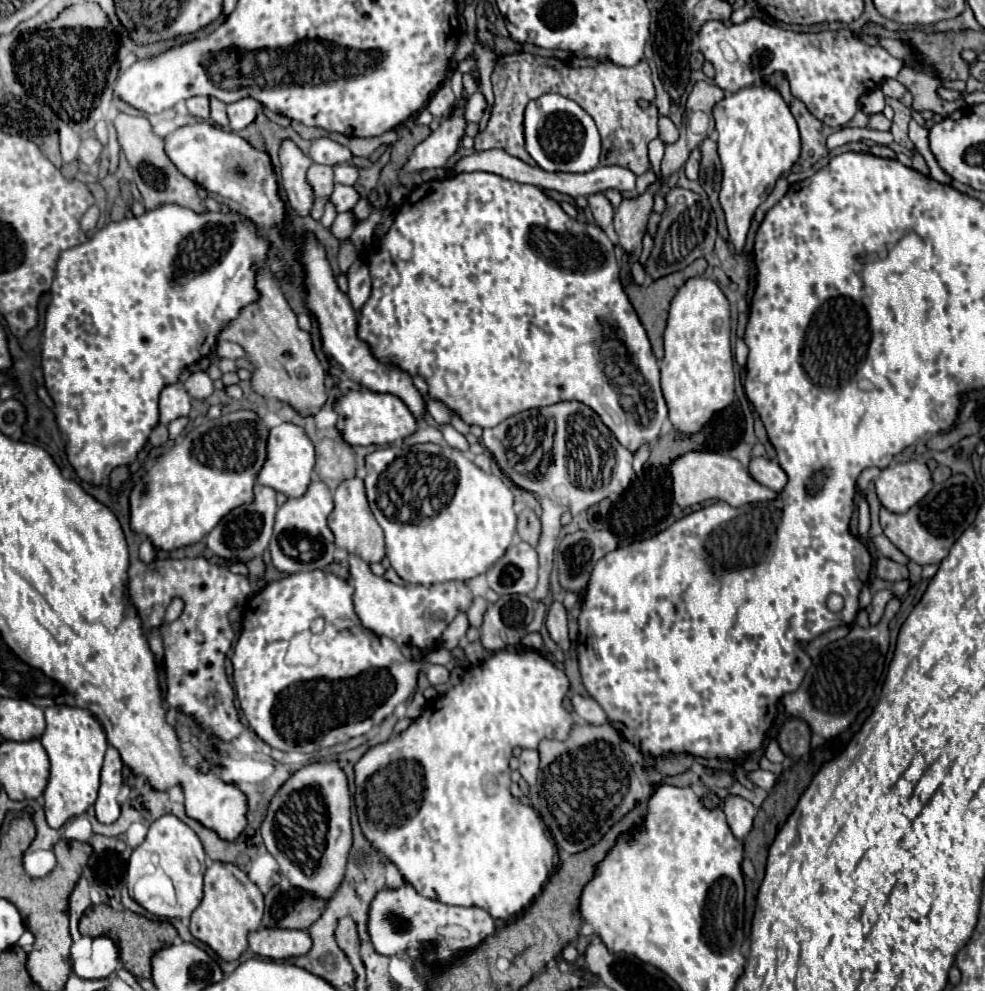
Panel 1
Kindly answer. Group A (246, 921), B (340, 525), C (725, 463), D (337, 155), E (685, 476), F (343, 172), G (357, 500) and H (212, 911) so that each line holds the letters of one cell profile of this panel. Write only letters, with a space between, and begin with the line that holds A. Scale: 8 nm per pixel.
A H
B G
C E
D
F

